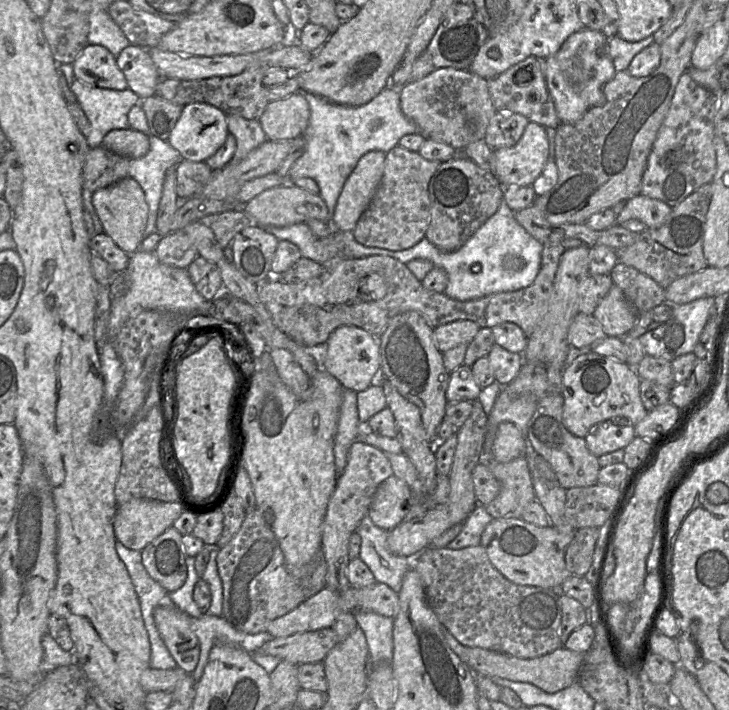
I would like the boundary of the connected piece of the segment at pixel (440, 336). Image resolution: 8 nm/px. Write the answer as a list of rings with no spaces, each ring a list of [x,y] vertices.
[[[456,320],[433,328],[436,346],[442,353],[463,343],[469,344],[479,327],[471,320]]]

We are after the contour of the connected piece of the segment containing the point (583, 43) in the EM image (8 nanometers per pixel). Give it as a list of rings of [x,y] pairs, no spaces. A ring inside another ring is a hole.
[[[584,27],[571,34],[558,52],[546,58],[546,83],[561,123],[574,123],[590,108],[604,103],[603,87],[617,73],[607,53],[608,40],[603,32]]]

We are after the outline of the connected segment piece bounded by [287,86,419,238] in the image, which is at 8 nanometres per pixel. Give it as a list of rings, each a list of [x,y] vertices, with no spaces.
[[[386,86],[378,95],[361,106],[335,104],[300,88],[298,92],[309,105],[310,118],[302,134],[306,141],[306,150],[291,166],[287,182],[307,177],[318,184],[319,195],[327,206],[329,221],[309,219],[305,223],[315,236],[326,238],[335,231],[330,223],[331,216],[343,185],[361,156],[370,151],[381,151],[386,154],[404,135],[418,133],[419,127],[401,111],[397,87]]]

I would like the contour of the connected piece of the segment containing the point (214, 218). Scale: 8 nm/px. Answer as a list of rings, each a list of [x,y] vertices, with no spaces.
[[[227,210],[210,214],[199,221],[213,231],[218,244],[223,249],[230,245],[238,232],[250,225],[250,218],[243,210]]]

